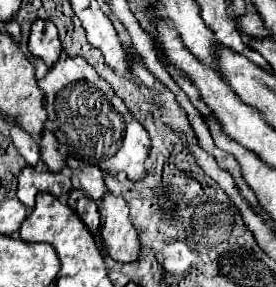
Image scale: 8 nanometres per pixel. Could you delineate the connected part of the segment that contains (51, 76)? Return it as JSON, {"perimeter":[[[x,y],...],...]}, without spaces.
{"perimeter":[[[59,59],[39,81],[39,87],[47,95],[47,127],[73,157],[83,159],[85,163],[95,163],[103,171],[125,171],[133,181],[143,179],[145,159],[151,145],[149,135],[87,59]]]}

